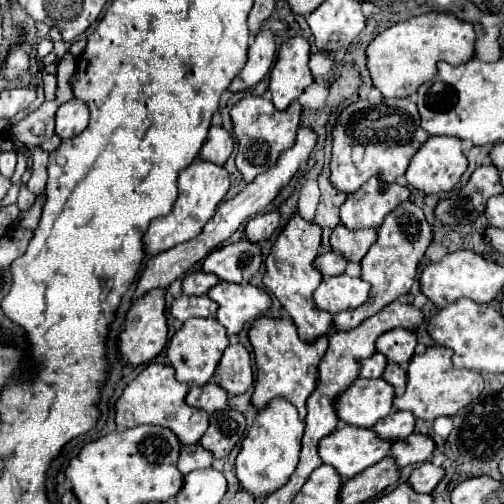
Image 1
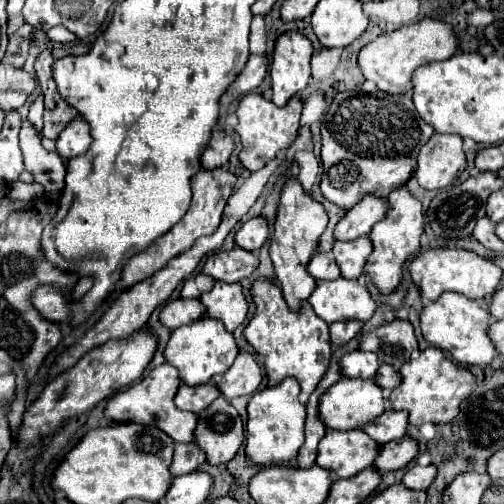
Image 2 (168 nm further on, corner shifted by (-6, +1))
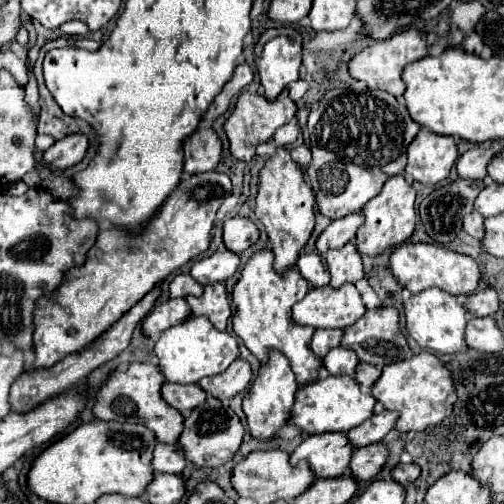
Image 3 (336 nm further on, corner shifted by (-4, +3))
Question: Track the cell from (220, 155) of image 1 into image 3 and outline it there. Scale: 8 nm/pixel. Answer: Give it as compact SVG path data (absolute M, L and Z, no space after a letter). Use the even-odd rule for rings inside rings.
M198 128L184 140L184 172L200 174L214 170L220 162L222 142L212 128Z

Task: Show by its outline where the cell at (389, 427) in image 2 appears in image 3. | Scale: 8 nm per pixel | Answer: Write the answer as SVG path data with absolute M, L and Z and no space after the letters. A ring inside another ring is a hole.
M384 410L384 412L380 412L380 414L374 414L370 420L362 422L362 424L356 426L356 428L352 428L352 430L348 432L348 438L352 440L352 444L354 444L356 448L368 446L368 444L372 444L372 442L378 442L378 440L382 440L382 438L396 426L398 416L400 416L400 414L394 412L394 410Z

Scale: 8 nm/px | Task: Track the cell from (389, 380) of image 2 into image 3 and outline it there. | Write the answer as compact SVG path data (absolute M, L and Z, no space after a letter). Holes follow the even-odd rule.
M360 362L358 368L356 368L356 380L358 380L358 384L362 386L364 392L372 390L372 386L380 378L380 374L382 372L378 368L374 368L372 364L366 364L366 362Z

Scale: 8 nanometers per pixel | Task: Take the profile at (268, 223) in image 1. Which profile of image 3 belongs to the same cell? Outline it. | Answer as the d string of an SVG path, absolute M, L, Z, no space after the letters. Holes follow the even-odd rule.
M230 218L224 222L224 244L228 250L240 254L258 240L258 228L250 218Z

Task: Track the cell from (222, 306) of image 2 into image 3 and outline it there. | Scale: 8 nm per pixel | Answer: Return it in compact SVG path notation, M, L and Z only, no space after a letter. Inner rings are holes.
M210 284L204 288L204 294L200 298L186 296L186 300L194 316L208 316L218 330L226 330L226 324L232 316L232 308L224 284Z

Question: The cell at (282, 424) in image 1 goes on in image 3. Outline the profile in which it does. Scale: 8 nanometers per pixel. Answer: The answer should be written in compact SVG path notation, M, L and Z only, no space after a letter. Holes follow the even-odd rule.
M272 352L270 362L262 364L256 380L246 390L246 396L242 402L244 414L248 418L248 430L254 440L270 442L272 438L276 438L278 430L288 424L288 420L292 416L292 404L294 404L296 390L298 390L298 384L296 384L294 372L290 370L288 360L280 352Z

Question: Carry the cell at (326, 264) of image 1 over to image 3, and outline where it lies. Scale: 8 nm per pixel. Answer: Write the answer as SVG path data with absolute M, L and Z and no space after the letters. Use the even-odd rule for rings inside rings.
M302 254L298 258L298 270L304 276L304 280L310 286L326 286L330 284L330 272L326 268L326 262L320 254Z

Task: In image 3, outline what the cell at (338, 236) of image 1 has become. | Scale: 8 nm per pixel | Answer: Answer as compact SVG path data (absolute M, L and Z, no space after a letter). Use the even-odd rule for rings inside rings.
M354 242L344 244L338 250L330 250L326 252L326 264L330 270L330 286L338 288L346 282L358 282L360 278L364 278L364 270L362 270L362 258L354 246Z

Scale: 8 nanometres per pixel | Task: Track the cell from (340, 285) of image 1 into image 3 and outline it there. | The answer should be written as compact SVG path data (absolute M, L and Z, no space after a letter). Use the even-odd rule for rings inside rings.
M354 284L340 288L310 288L304 300L292 308L296 324L312 328L346 328L366 314L366 306Z

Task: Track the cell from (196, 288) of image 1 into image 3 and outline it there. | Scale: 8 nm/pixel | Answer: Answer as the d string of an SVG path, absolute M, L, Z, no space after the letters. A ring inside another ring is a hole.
M178 274L174 276L174 280L170 282L170 298L178 298L178 296L202 296L204 286L198 284L190 274Z

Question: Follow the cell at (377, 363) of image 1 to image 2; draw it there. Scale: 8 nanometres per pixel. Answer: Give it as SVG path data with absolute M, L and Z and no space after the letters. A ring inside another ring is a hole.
M354 350L340 358L340 372L348 378L374 378L378 370L378 356L372 352Z

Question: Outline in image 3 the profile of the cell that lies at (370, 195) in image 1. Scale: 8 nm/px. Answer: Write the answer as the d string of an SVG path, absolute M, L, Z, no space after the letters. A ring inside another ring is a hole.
M362 212L332 220L330 226L320 234L320 238L316 242L320 254L326 254L326 250L330 250L330 248L340 248L346 242L352 242L356 238L356 230L362 226L362 222L364 222Z

